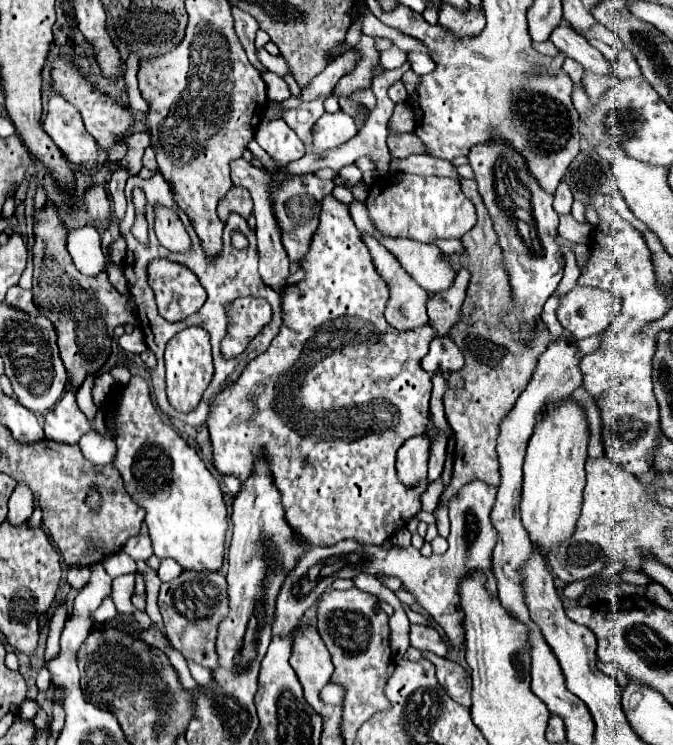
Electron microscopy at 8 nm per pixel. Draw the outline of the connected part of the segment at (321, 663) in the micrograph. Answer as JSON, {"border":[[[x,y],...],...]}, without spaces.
{"border":[[[316,624],[300,626],[300,630],[294,638],[294,644],[292,644],[290,666],[294,668],[298,680],[304,688],[304,698],[316,712],[320,712],[320,708],[324,704],[320,702],[318,692],[324,684],[330,682],[334,666],[328,656],[328,650],[316,630]]]}

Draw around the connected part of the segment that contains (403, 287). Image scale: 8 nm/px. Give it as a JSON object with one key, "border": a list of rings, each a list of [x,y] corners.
{"border":[[[362,234],[362,238],[364,238],[364,242],[366,242],[366,246],[370,248],[370,254],[372,254],[372,258],[374,258],[374,264],[376,264],[376,270],[378,270],[378,274],[386,280],[386,284],[388,284],[388,290],[390,290],[390,298],[388,298],[388,302],[386,302],[386,310],[384,310],[384,318],[386,318],[386,322],[394,328],[394,330],[398,330],[398,332],[406,332],[406,330],[414,330],[414,328],[420,328],[420,326],[424,326],[424,324],[428,324],[428,314],[426,314],[426,302],[428,302],[428,298],[430,298],[430,294],[424,290],[424,288],[420,288],[404,270],[402,270],[402,266],[400,266],[400,262],[384,248],[384,246],[380,246],[372,236],[368,236],[368,234]]]}

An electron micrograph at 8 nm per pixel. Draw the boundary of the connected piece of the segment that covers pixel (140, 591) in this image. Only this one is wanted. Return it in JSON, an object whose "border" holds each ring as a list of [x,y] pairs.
{"border":[[[138,572],[138,586],[134,590],[134,596],[132,596],[132,604],[138,604],[138,610],[144,610],[146,606],[146,592],[144,592],[144,578],[142,574]]]}

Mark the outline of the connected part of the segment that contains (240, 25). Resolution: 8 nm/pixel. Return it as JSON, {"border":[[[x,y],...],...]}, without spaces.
{"border":[[[232,6],[232,16],[234,16],[234,24],[236,24],[236,34],[240,38],[240,42],[244,44],[244,50],[248,54],[248,58],[252,60],[252,64],[260,70],[260,72],[266,72],[266,68],[256,60],[256,46],[254,46],[254,36],[256,36],[256,30],[258,30],[258,22],[246,14],[244,10]]]}

